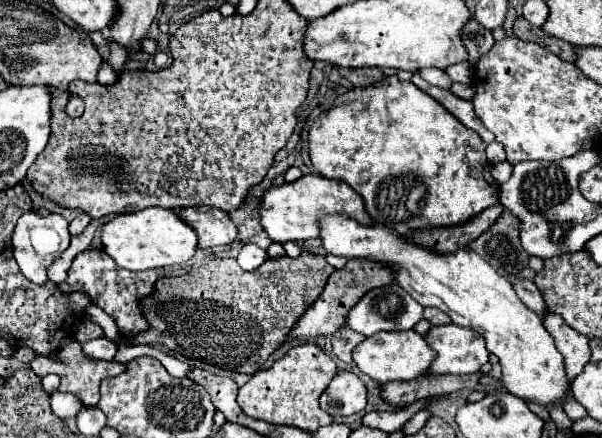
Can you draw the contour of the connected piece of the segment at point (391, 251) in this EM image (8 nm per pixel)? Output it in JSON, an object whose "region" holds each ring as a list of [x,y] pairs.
{"region":[[[340,215],[324,217],[320,229],[328,253],[346,259],[366,257],[388,263],[394,269],[396,283],[420,305],[436,307],[448,313],[452,323],[478,331],[486,339],[488,351],[500,359],[502,381],[508,393],[542,407],[560,403],[566,397],[570,381],[564,371],[564,357],[554,347],[552,335],[544,329],[542,319],[520,303],[512,283],[498,275],[480,255],[470,249],[458,251],[456,255],[432,255],[432,251],[412,247],[412,243],[404,243],[404,237],[382,227],[364,227]]]}

